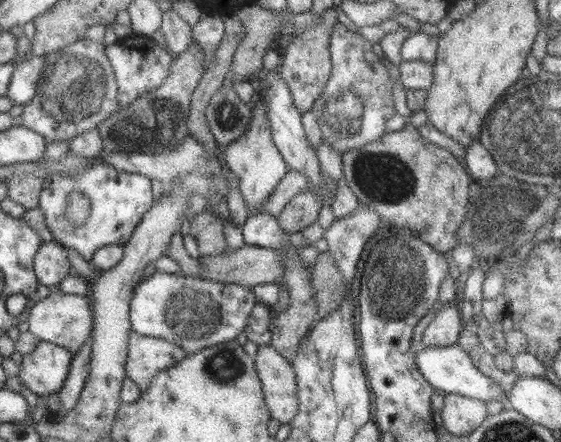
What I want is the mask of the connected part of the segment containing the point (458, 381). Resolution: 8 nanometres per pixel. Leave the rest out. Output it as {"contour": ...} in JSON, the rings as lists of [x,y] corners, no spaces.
{"contour":[[[458,343],[449,346],[430,346],[425,347],[418,352],[415,357],[418,369],[421,375],[433,386],[433,388],[444,390],[446,393],[460,394],[464,397],[478,398],[482,401],[498,400],[510,408],[510,402],[507,399],[507,392],[501,390],[501,385],[493,383],[493,379],[485,377],[480,370],[474,367],[472,358],[458,345]]]}

